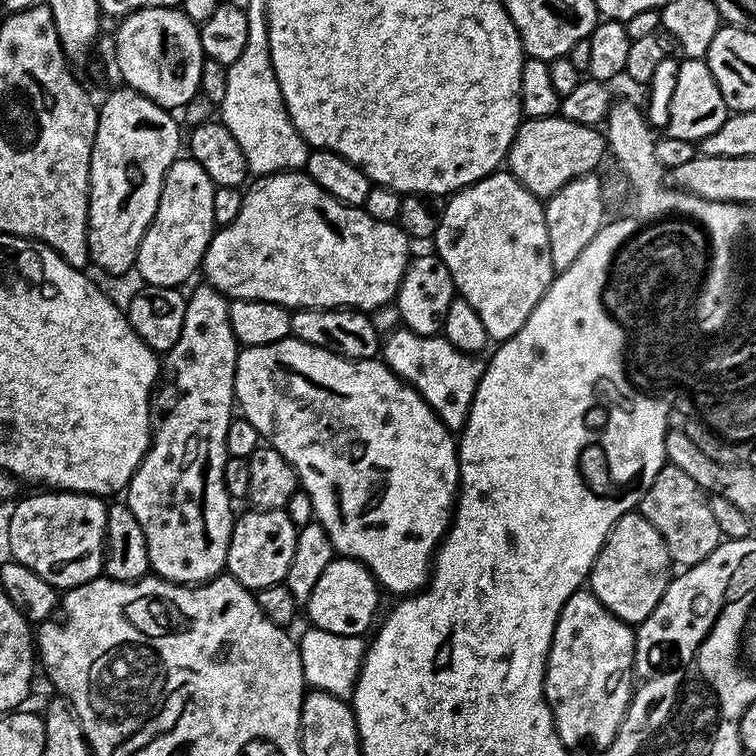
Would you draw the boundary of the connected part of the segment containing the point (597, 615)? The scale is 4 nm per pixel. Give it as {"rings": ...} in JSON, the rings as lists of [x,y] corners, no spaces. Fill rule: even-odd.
{"rings":[[[590,590],[575,592],[562,606],[556,619],[548,665],[544,668],[544,699],[552,711],[552,721],[564,747],[575,750],[579,744],[589,744],[603,750],[614,742],[632,701],[632,663],[636,653],[636,634],[633,625],[619,620],[606,610]]]}

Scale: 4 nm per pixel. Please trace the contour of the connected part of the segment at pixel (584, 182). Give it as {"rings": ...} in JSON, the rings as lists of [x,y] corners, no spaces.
{"rings":[[[589,174],[566,182],[566,186],[562,186],[555,194],[547,197],[544,217],[550,238],[550,262],[553,269],[561,273],[574,266],[574,262],[578,262],[578,254],[586,250],[590,238],[594,238],[594,234],[598,234],[598,230],[606,223],[600,176]]]}

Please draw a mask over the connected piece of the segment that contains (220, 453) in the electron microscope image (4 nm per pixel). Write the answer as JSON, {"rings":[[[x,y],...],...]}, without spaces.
{"rings":[[[207,282],[187,293],[182,334],[169,352],[163,353],[158,387],[150,400],[152,443],[126,489],[128,509],[146,534],[149,569],[171,584],[205,584],[225,571],[234,523],[234,501],[226,490],[224,467],[229,455],[226,430],[236,404],[236,353],[238,341],[230,326],[229,297]]]}

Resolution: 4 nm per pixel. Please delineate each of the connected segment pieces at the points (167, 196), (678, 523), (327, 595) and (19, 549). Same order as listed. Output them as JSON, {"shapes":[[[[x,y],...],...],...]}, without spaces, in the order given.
{"shapes":[[[[178,158],[164,179],[158,210],[138,246],[135,271],[140,272],[145,285],[180,288],[192,275],[201,271],[208,243],[217,227],[214,218],[216,185],[210,174],[191,158]]],[[[665,463],[662,470],[658,470],[658,478],[650,482],[650,490],[641,498],[638,511],[641,516],[662,534],[662,542],[666,542],[666,550],[673,565],[692,568],[702,558],[714,554],[714,550],[721,542],[721,534],[718,530],[718,521],[715,520],[710,510],[708,493],[703,492],[689,478],[683,470],[678,470],[670,463]]],[[[333,558],[330,566],[326,566],[326,571],[322,573],[322,578],[318,578],[306,605],[308,616],[312,619],[309,620],[311,627],[330,630],[330,634],[364,636],[367,628],[373,627],[372,619],[376,616],[379,595],[381,593],[375,576],[363,564],[347,558]]],[[[40,490],[37,492],[40,492],[37,496],[28,496],[25,500],[17,499],[15,501],[17,504],[12,508],[12,517],[8,520],[8,548],[12,551],[10,553],[11,559],[17,560],[19,564],[30,570],[34,570],[34,574],[38,574],[38,578],[46,578],[46,582],[50,582],[58,590],[77,588],[79,584],[97,579],[104,570],[104,531],[108,517],[105,501],[98,496],[85,496],[82,492],[61,492],[59,490]]]]}

